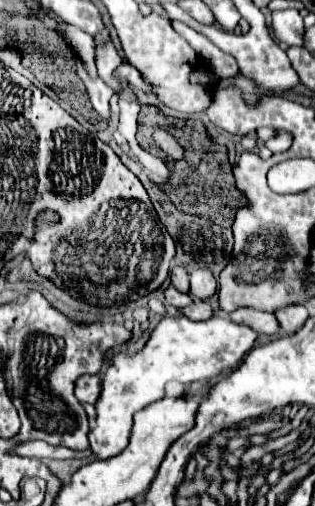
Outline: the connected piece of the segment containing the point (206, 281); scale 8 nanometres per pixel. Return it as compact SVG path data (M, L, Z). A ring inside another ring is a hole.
M197 268L191 272L191 294L195 298L207 300L215 294L215 290L217 290L217 282L207 268Z

